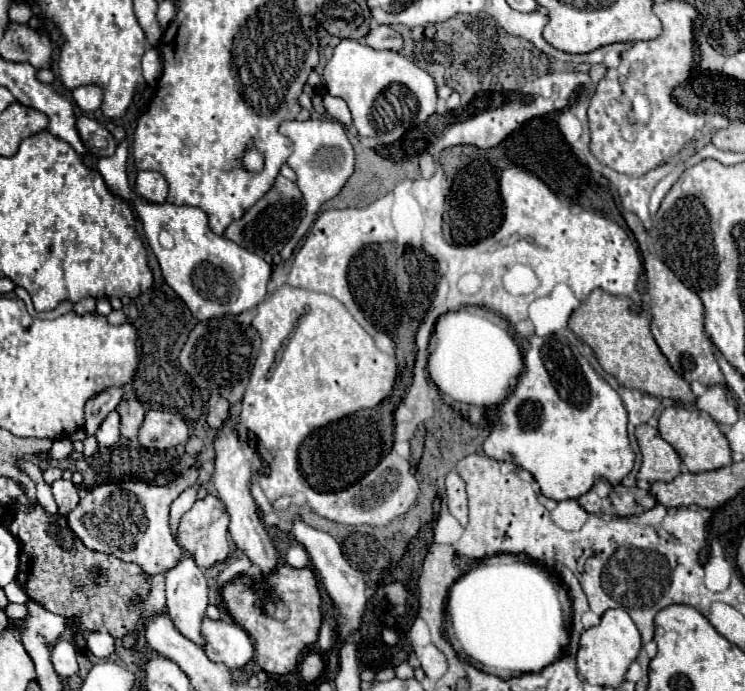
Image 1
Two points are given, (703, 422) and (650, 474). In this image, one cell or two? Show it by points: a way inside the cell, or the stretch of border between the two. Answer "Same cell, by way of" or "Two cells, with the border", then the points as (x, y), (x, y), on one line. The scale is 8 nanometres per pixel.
Two cells, with the border (658, 429), (661, 437), (679, 454), (684, 469)

